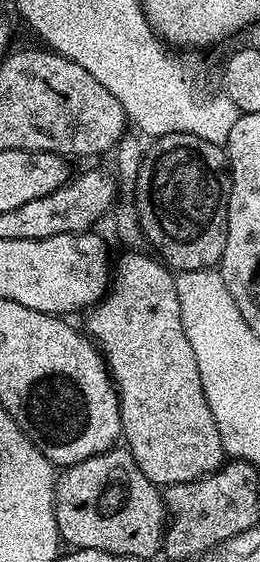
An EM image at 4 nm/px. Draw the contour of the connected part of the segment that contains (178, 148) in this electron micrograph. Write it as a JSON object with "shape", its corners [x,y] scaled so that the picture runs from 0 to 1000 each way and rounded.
{"shape":[[[715,237],[623,240],[588,254],[600,256],[558,267],[515,349],[558,427],[615,445],[612,459],[665,484],[827,477],[869,443],[877,420],[877,345],[892,335],[892,308],[877,302],[865,263]]]}

